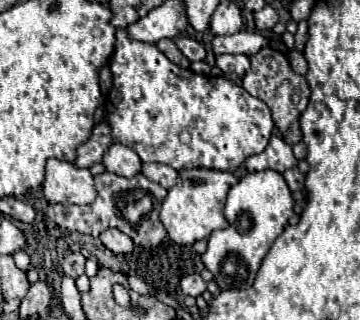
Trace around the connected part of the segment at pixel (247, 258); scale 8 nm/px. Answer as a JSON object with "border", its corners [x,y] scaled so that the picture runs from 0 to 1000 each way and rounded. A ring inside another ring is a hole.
{"border":[[[764,531],[686,544],[636,594],[631,638],[625,638],[625,681],[636,706],[614,725],[586,725],[586,738],[575,744],[575,781],[558,800],[569,838],[597,863],[597,881],[608,888],[614,906],[647,894],[692,900],[703,888],[725,813],[747,788],[764,744],[792,719],[808,675],[814,675],[808,600],[786,550]],[[625,806],[642,806],[658,825],[658,856],[647,869],[614,850]]]}

